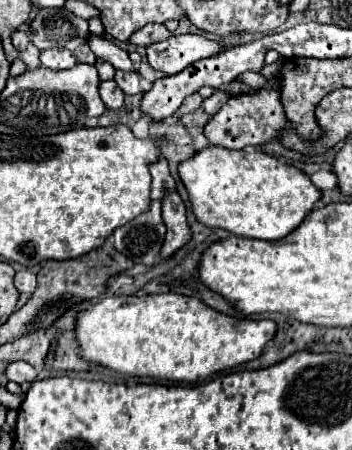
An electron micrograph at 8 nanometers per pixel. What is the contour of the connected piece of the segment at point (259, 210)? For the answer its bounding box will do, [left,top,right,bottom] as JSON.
[178,147,320,241]

